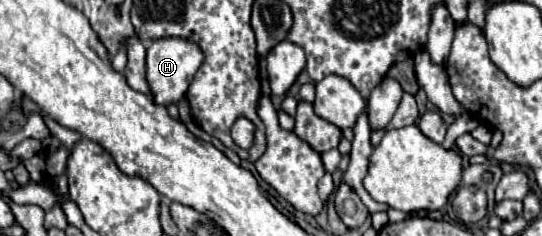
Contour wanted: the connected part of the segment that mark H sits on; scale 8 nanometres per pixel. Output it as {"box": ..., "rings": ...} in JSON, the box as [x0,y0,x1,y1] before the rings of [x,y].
{"box":[145,37,203,107],"rings":[[[177,37],[155,39],[151,43],[151,47],[147,49],[147,65],[145,65],[153,103],[163,105],[163,107],[179,103],[201,63],[203,63],[203,53],[195,43],[191,43],[187,39],[177,39]]]}

